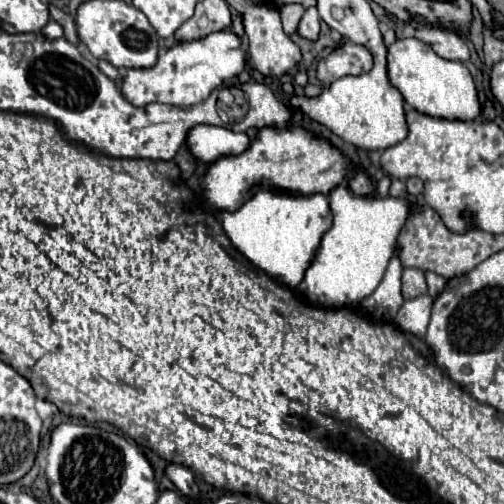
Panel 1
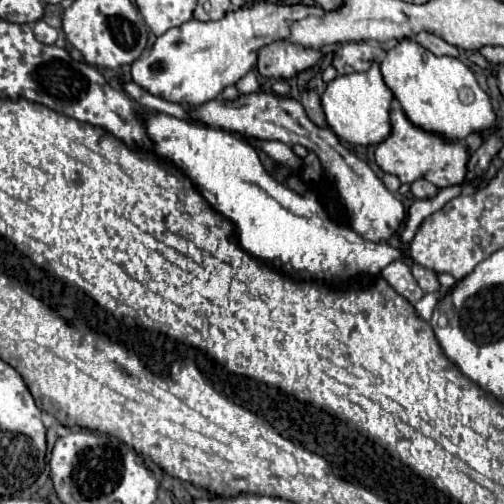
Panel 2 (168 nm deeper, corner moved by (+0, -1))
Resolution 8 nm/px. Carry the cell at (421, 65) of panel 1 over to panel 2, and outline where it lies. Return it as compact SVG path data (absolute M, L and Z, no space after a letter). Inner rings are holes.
M404 39L400 41L394 49L390 49L386 53L386 57L380 63L382 75L384 75L384 83L392 89L394 97L402 103L406 117L432 133L438 133L450 141L462 141L466 139L472 131L486 131L490 129L490 133L496 127L496 113L492 109L492 103L486 95L486 91L480 89L474 73L456 57L436 57L432 51L426 51L420 43L412 41L412 39Z

